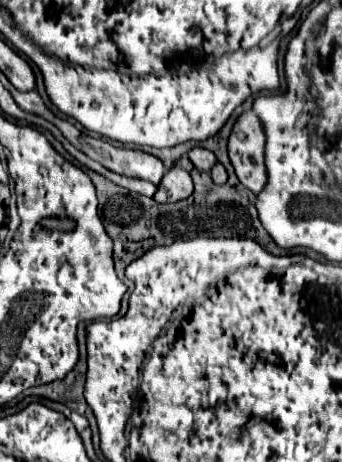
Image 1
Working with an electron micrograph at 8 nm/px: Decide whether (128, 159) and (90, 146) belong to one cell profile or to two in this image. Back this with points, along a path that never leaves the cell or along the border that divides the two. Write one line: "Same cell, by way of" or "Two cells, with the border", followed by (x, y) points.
Same cell, by way of (116, 155)

